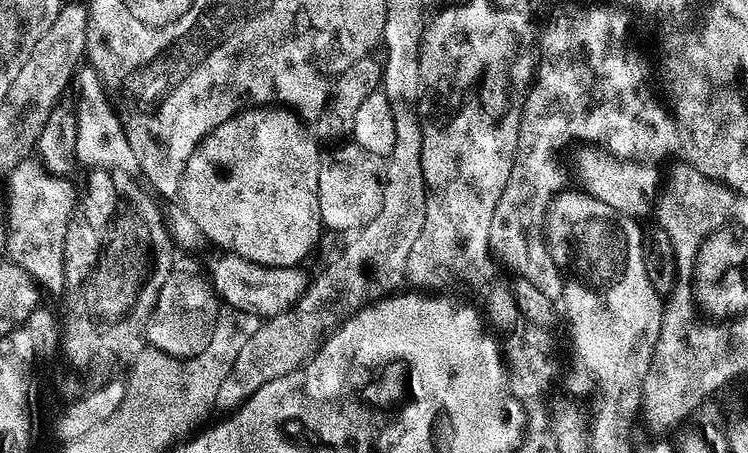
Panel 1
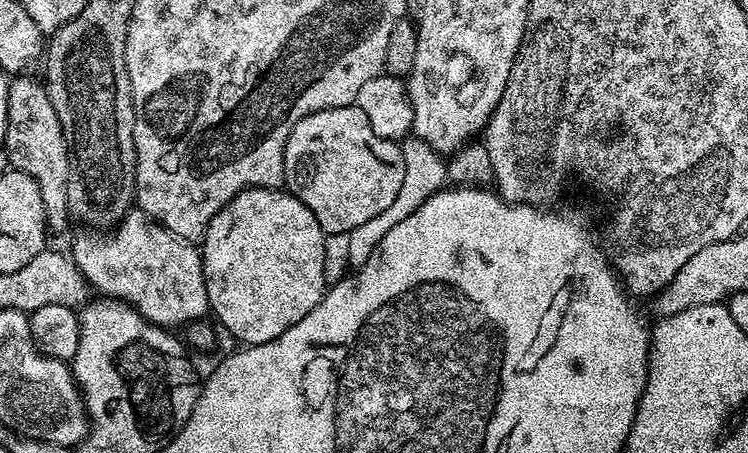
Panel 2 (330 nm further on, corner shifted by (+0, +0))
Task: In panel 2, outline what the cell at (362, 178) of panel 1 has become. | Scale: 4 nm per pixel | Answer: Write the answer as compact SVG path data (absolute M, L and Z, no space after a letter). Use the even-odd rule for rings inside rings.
M355 106L327 108L302 118L284 147L287 191L318 218L325 234L350 233L362 222L382 214L398 198L402 174L406 174L403 147L395 140L378 138L366 114Z

